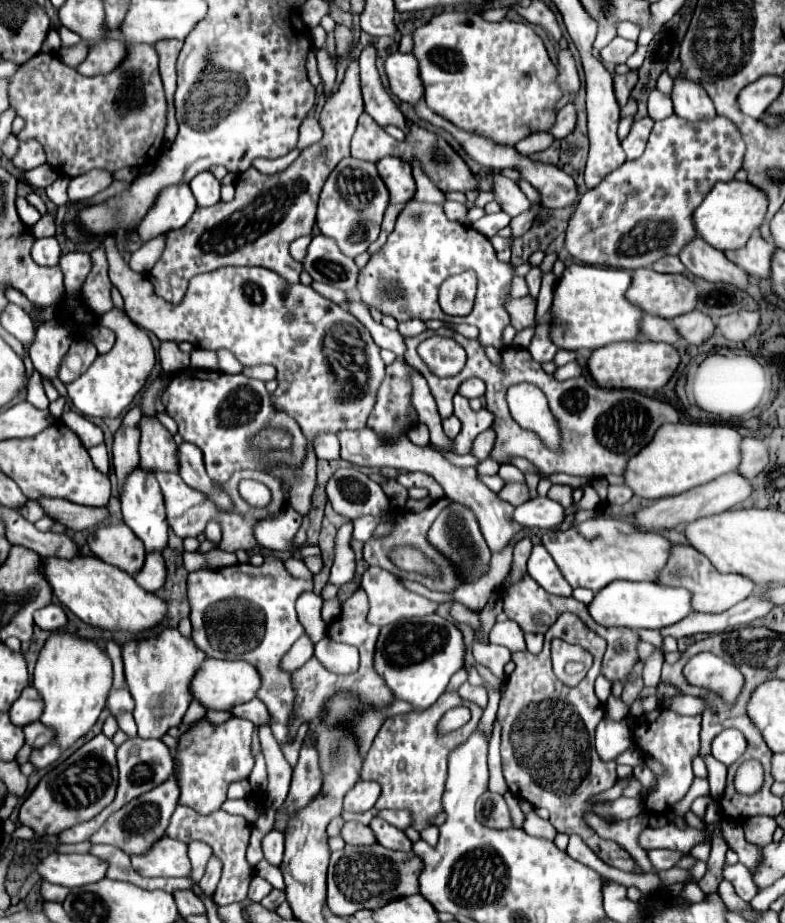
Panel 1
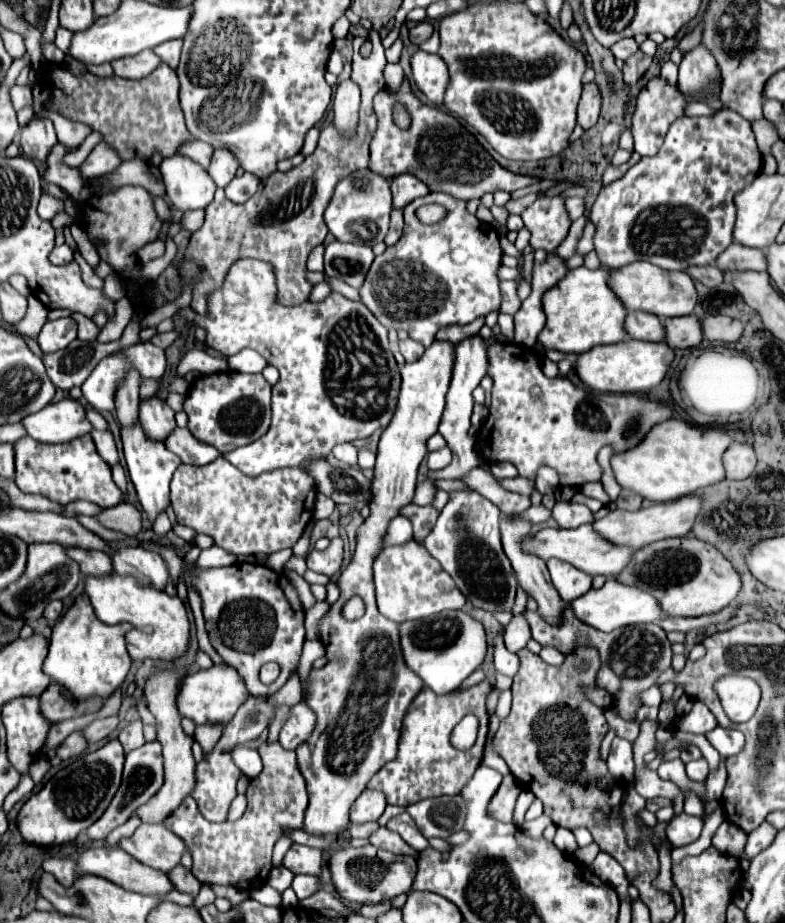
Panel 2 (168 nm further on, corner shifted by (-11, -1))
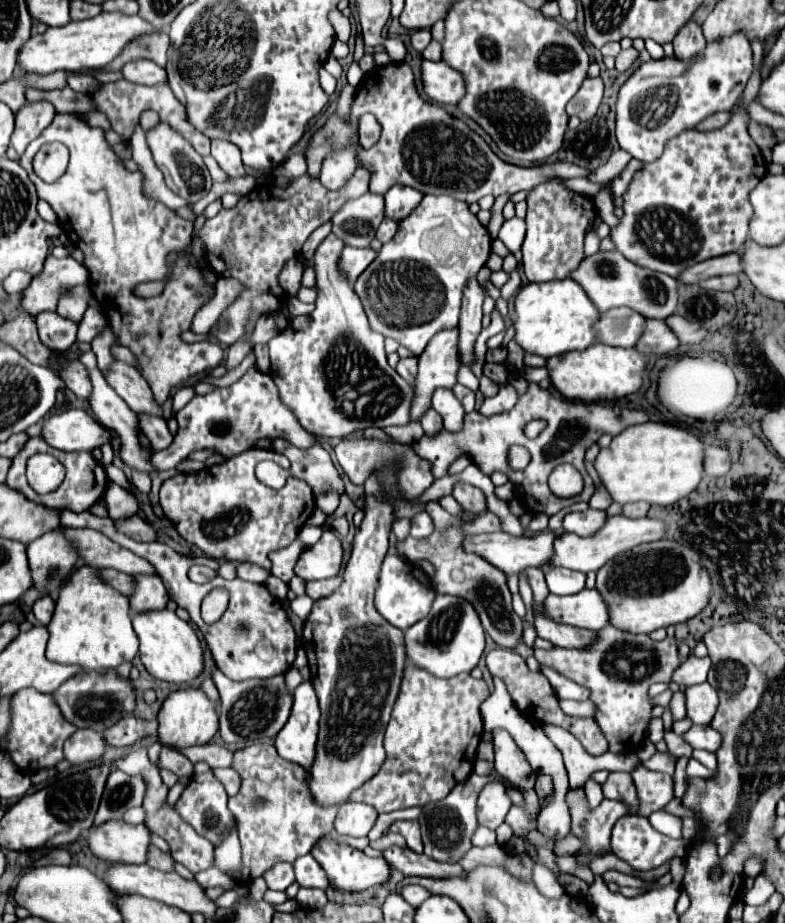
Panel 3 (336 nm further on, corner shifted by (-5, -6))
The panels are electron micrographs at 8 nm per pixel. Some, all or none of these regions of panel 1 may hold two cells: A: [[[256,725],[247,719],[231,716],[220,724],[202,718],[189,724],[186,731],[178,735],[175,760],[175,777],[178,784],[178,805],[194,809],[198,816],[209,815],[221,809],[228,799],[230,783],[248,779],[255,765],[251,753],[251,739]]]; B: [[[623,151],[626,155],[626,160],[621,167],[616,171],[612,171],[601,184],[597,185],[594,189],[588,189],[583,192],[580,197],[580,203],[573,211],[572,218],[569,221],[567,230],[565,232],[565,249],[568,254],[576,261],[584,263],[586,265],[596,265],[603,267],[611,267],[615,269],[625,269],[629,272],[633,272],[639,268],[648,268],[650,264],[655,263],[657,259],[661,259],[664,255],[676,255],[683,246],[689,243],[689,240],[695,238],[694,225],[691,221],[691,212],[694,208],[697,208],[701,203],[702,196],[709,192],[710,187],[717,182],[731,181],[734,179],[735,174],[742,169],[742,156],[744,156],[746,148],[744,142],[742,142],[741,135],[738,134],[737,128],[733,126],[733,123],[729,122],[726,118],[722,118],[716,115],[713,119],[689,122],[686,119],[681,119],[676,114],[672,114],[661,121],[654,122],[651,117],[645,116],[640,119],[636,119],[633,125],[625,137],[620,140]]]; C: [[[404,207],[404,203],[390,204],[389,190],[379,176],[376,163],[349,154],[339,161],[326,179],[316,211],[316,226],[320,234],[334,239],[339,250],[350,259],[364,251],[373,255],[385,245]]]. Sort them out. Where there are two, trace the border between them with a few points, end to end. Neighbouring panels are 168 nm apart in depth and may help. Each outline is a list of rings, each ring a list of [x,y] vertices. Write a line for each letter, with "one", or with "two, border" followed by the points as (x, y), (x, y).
A: one
B: two, border (654, 122), (644, 151), (636, 158), (626, 160)
C: two, border (389, 203), (383, 213), (378, 236), (368, 246), (367, 250)

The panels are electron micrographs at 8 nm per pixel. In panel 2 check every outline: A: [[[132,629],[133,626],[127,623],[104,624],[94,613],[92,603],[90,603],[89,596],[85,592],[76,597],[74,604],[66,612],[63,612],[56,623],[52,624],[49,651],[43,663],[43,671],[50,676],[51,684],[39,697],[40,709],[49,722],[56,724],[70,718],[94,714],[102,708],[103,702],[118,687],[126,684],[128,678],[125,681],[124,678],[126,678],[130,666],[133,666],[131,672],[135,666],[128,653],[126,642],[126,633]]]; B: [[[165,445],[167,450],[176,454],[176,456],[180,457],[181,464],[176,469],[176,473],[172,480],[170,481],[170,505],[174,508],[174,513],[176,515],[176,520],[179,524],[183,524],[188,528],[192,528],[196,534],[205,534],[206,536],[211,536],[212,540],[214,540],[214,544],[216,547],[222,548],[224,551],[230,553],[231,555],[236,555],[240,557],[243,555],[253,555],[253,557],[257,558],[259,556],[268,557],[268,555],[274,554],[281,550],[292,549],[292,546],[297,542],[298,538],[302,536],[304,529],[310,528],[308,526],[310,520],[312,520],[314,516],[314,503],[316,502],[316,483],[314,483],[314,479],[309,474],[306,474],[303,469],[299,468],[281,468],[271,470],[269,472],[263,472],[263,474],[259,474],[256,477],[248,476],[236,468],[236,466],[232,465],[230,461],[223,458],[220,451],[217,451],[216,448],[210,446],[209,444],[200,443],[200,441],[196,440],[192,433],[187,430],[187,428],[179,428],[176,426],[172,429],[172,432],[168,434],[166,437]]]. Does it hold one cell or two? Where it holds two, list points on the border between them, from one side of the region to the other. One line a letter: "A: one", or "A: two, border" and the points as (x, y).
A: two, border (51, 681), (58, 682), (76, 699), (96, 694), (103, 701)
B: two, border (220, 455), (203, 465), (181, 463)

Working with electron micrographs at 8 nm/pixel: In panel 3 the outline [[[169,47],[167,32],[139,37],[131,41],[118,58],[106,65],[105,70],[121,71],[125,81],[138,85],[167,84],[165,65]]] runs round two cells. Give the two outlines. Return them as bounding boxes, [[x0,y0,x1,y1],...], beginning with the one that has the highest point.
[[105,31,170,71],[121,59,168,86]]

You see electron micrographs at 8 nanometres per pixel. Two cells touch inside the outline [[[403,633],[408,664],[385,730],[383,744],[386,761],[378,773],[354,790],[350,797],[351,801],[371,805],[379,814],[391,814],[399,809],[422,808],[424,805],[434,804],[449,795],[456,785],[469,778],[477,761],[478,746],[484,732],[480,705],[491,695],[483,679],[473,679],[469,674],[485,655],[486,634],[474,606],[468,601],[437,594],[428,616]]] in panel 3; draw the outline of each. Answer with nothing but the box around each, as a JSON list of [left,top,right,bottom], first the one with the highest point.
[[403,594,486,679],[350,663,490,814]]

